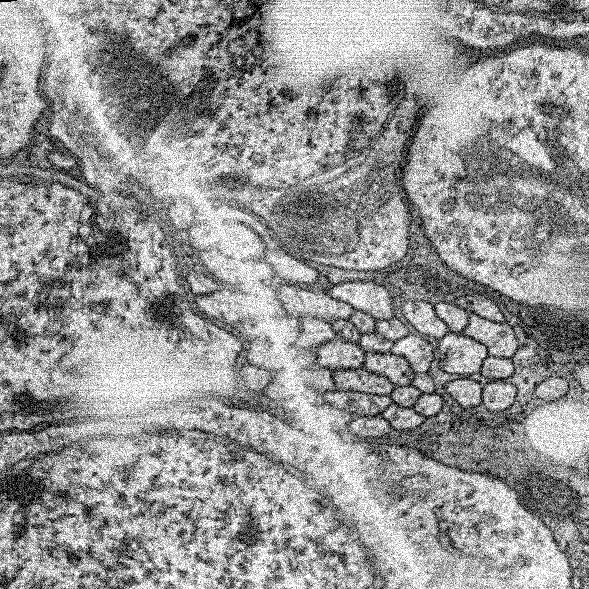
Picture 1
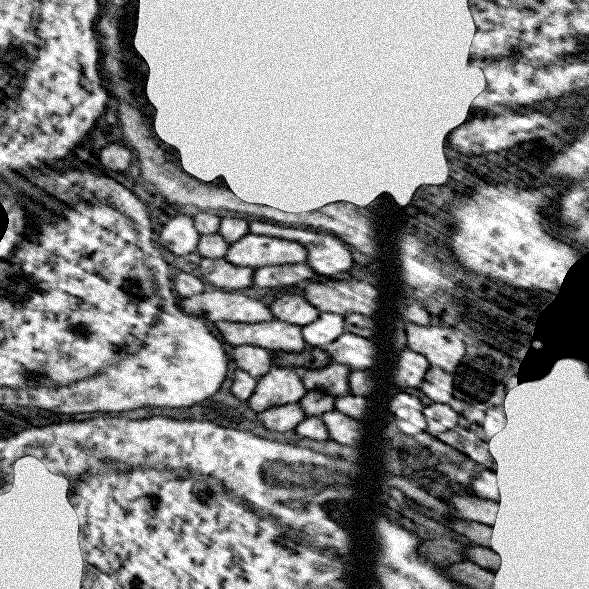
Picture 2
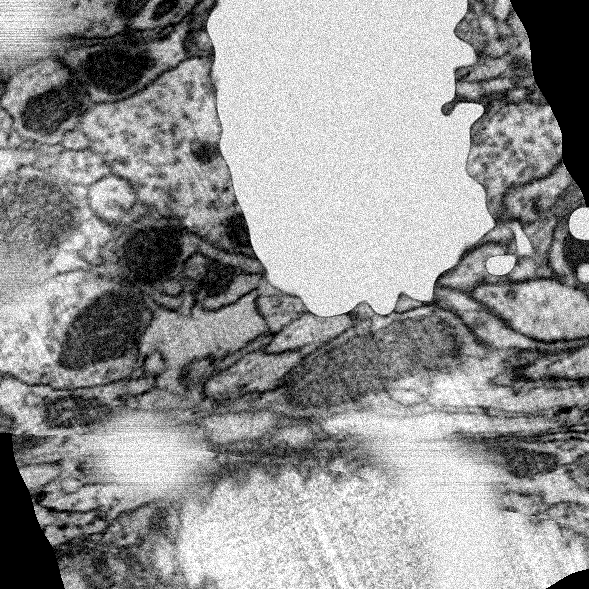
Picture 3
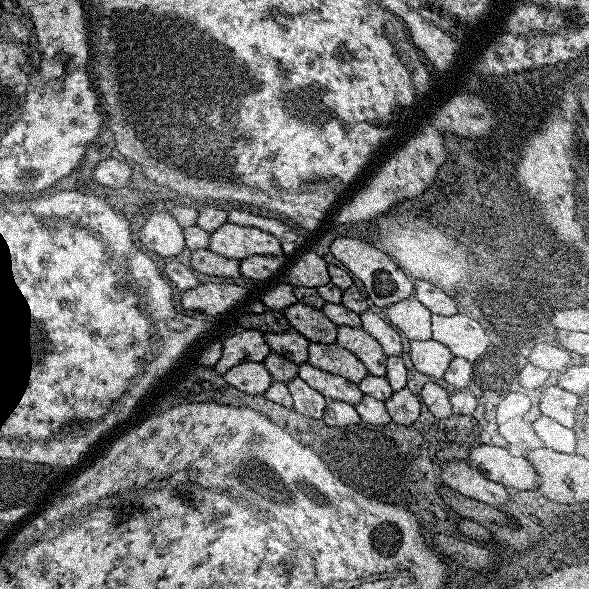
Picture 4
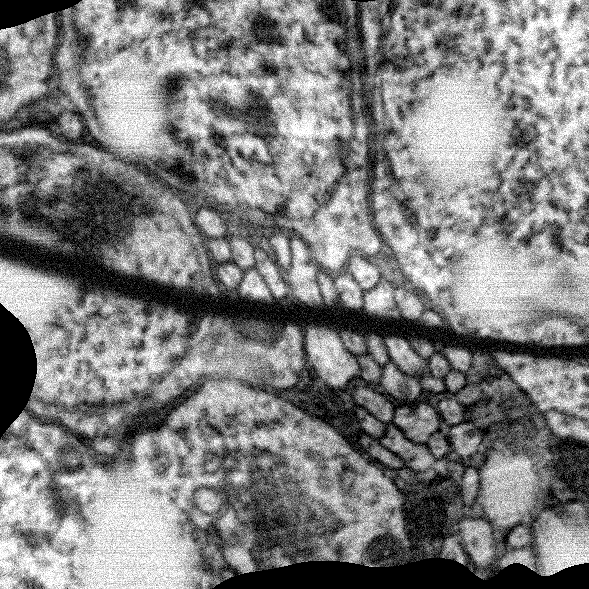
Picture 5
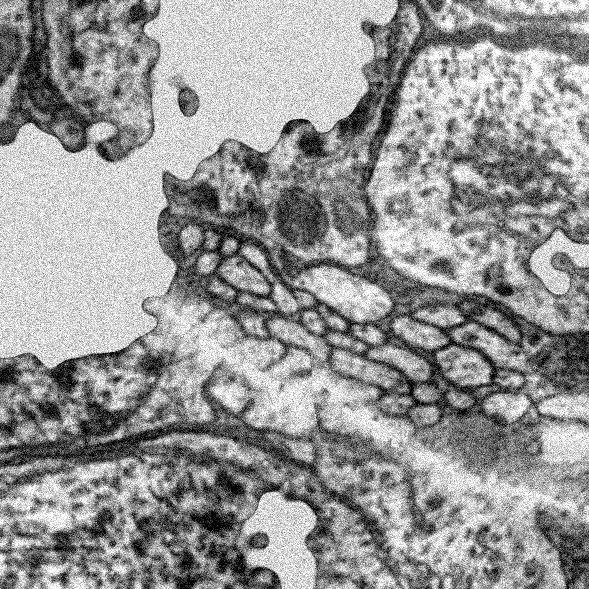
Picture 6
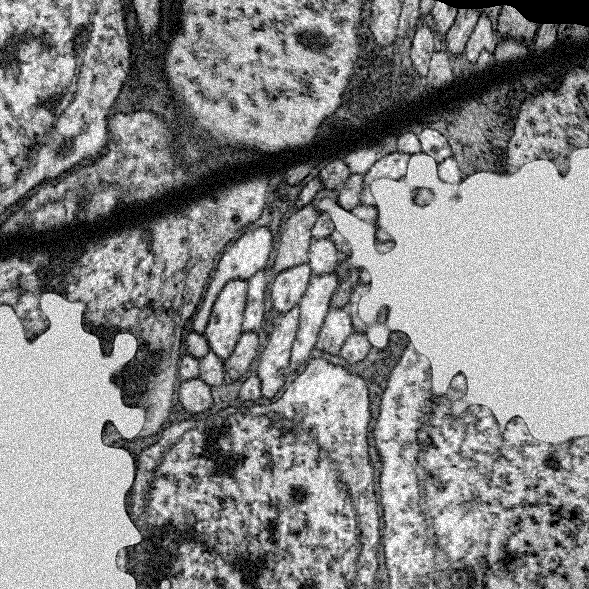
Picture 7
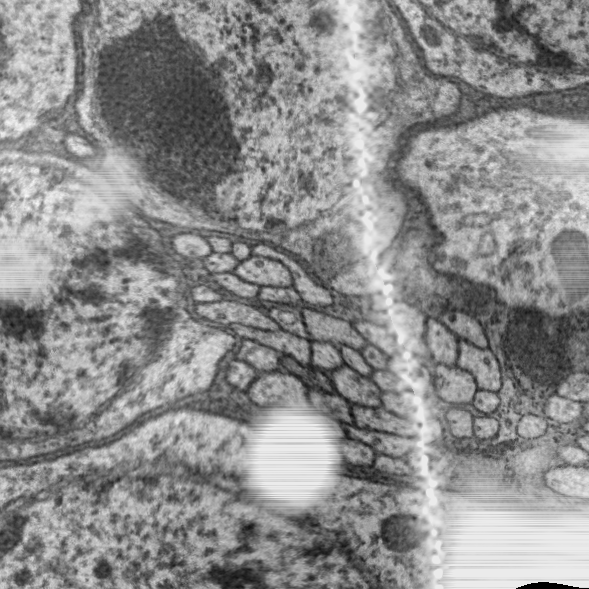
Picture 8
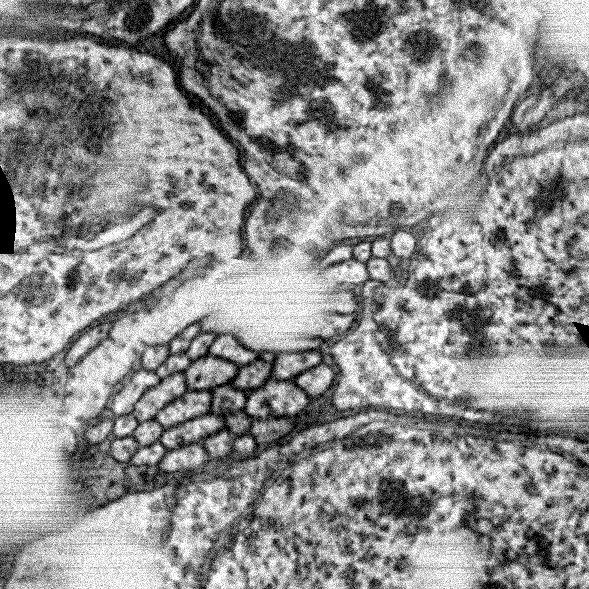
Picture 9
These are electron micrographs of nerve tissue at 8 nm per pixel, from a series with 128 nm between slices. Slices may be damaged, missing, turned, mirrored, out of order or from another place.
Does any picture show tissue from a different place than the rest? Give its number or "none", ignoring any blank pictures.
3

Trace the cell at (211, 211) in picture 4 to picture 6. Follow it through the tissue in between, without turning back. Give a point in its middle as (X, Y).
(229, 246)

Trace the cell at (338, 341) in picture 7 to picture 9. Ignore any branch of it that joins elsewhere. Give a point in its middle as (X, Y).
(287, 364)

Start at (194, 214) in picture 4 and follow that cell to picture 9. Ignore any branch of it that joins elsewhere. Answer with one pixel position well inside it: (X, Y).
(381, 248)

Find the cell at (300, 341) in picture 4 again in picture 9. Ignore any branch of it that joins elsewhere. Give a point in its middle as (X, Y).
(225, 398)

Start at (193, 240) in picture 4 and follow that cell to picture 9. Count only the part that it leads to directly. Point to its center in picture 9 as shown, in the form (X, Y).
(378, 268)

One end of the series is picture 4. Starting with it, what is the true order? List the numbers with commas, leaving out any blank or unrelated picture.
4, 2, 7, 8, 1, 5, 6, 9

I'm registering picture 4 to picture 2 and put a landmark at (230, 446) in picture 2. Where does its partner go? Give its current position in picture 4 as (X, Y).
(213, 415)

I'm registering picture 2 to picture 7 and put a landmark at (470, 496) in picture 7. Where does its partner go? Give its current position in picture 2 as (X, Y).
(115, 496)

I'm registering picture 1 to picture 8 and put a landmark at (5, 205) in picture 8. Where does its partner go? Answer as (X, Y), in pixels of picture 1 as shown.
(19, 224)

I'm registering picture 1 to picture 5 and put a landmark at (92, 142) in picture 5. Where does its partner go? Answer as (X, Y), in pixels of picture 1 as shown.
(79, 167)

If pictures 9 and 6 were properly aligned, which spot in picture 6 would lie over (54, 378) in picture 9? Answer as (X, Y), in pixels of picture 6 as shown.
(535, 356)

